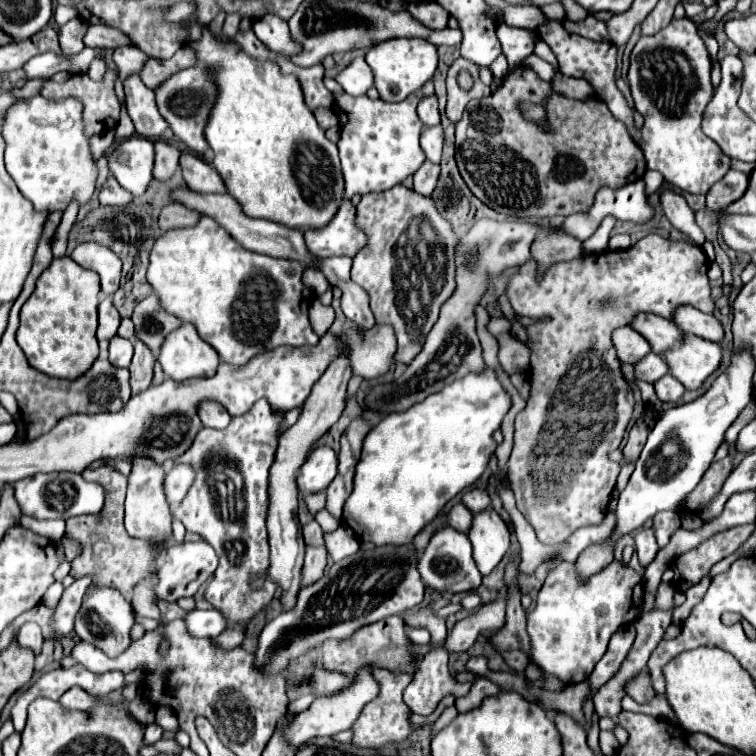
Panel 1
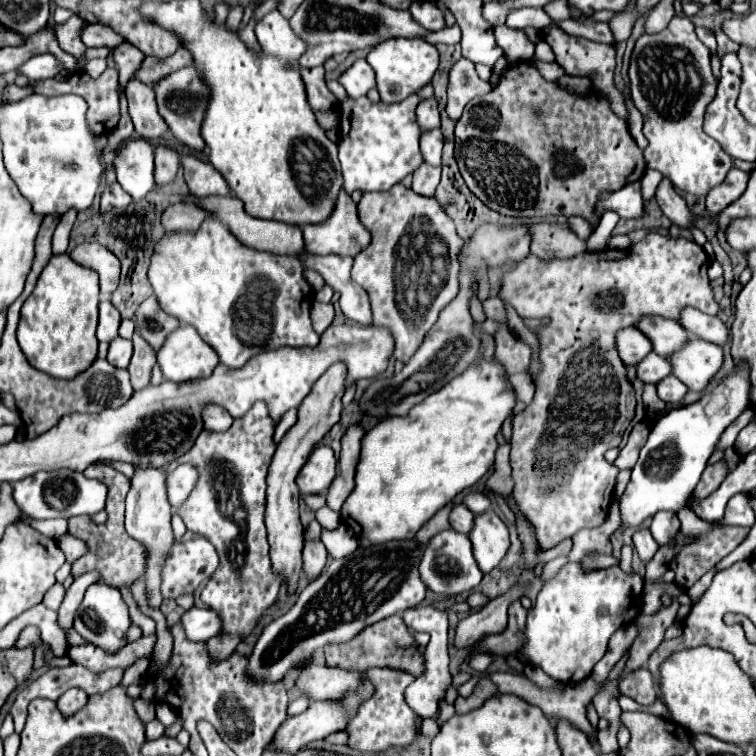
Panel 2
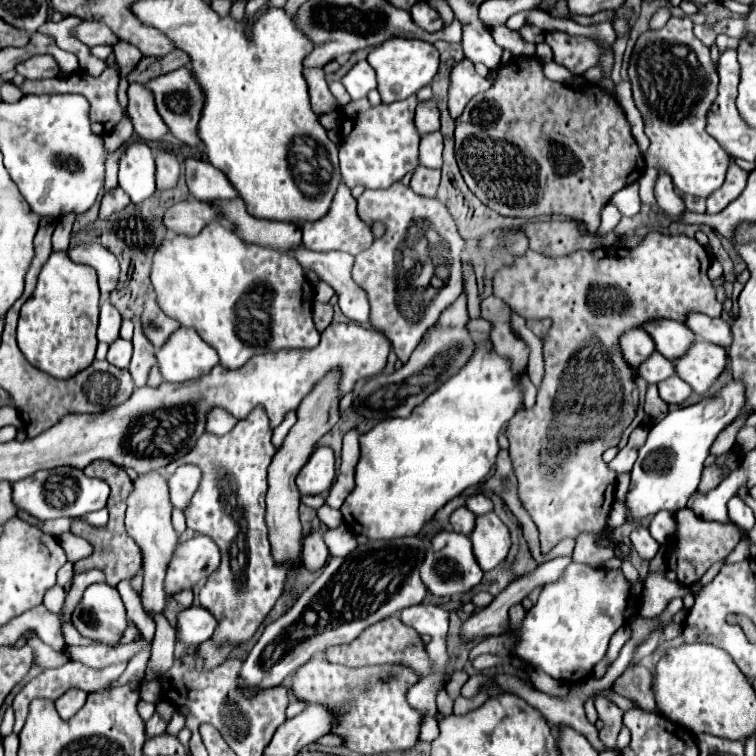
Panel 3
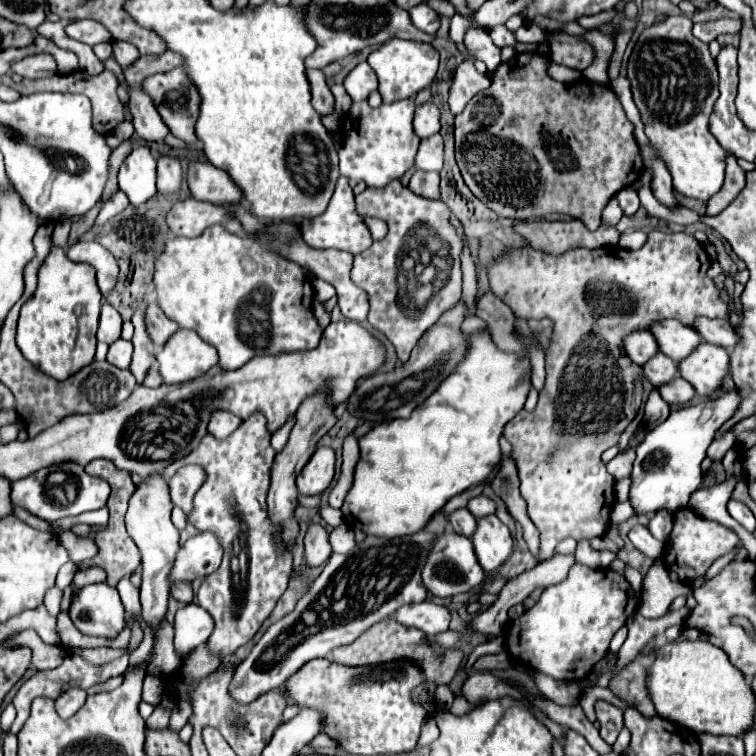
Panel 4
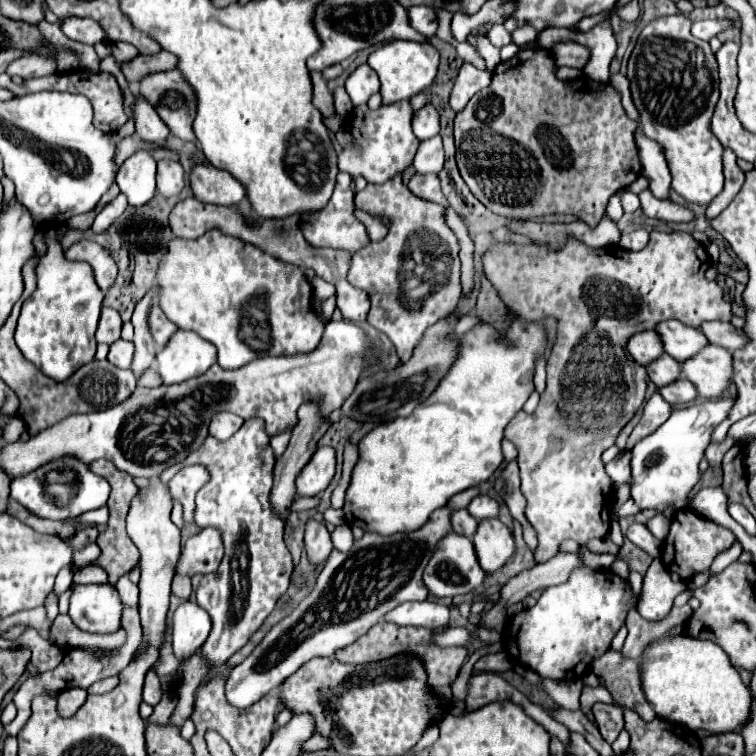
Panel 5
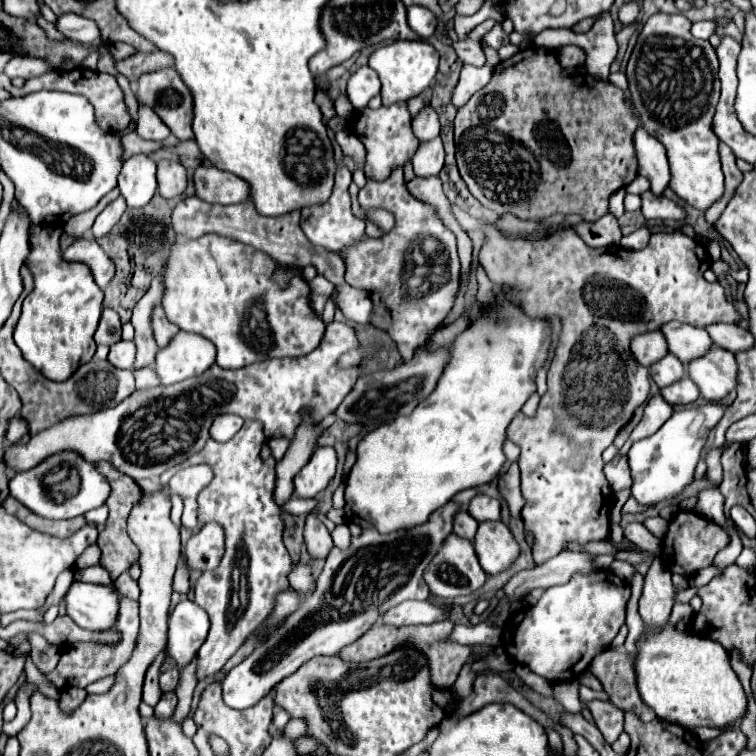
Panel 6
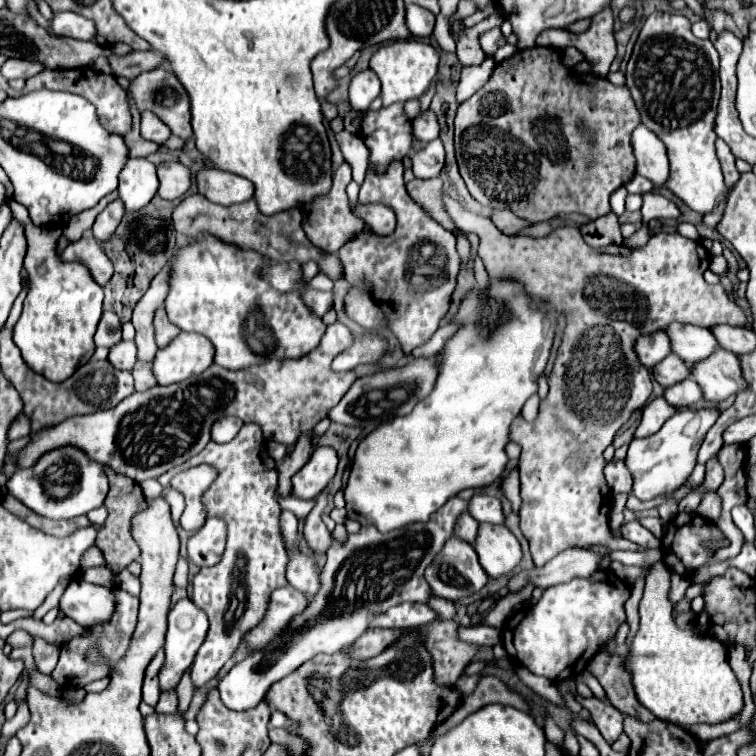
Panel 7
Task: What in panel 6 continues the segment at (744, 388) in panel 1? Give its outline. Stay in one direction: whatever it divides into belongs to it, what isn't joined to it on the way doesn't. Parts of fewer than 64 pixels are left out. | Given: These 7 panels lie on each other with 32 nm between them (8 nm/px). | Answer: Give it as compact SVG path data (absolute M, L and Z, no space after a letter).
M706 404L700 408L680 408L664 422L664 426L638 442L628 450L628 466L632 472L632 496L640 504L660 504L676 496L694 480L694 468L700 460L700 450L708 432L718 424L726 406Z

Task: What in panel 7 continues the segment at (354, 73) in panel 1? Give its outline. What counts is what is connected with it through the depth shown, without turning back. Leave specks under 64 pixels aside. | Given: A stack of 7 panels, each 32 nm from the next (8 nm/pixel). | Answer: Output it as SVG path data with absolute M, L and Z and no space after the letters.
M372 70L356 74L350 82L350 106L358 112L366 112L374 98L380 96L380 80Z

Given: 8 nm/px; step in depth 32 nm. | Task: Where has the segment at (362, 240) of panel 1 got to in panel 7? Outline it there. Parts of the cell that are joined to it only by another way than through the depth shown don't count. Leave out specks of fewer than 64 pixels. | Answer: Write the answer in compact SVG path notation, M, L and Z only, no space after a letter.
M342 162L342 164L336 168L336 172L332 174L332 186L330 186L330 190L328 190L326 194L318 196L316 200L312 200L312 204L302 206L302 216L304 216L302 228L304 228L306 236L308 236L308 240L310 240L316 248L320 248L320 250L324 250L324 252L328 252L328 254L336 254L336 252L340 250L340 246L342 246L346 240L352 238L352 234L356 234L356 232L360 232L360 230L364 228L364 222L362 222L360 218L356 218L356 216L350 212L350 206L348 206L348 196L346 196L346 186L348 186L348 182L344 182L344 180L348 180L348 178L350 178L350 164L348 164L348 162Z

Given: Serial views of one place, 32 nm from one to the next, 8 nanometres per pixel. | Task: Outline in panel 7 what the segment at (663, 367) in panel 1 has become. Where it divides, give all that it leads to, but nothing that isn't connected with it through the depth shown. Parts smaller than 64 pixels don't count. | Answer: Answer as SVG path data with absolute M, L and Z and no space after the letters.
M672 354L672 356L668 356L668 360L662 360L660 364L656 364L656 370L652 370L652 372L654 372L654 378L664 388L668 388L672 384L678 384L678 382L690 378L692 368L684 360L680 360L680 356Z

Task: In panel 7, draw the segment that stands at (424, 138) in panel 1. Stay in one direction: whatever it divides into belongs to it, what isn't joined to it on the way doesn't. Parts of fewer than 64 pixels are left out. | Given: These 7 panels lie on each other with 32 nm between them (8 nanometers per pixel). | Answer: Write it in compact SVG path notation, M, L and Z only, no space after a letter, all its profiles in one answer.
M436 138L430 144L426 144L420 152L412 156L414 162L414 176L416 178L436 178L440 170L444 168L444 146L442 140Z

